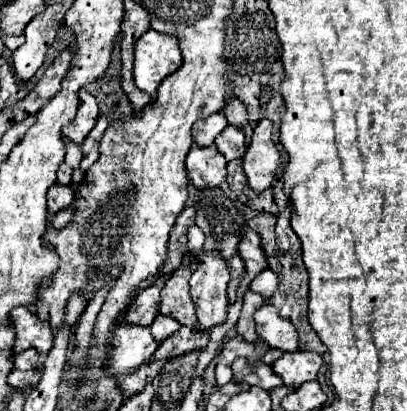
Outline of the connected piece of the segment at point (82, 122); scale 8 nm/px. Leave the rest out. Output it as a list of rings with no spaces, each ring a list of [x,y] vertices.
[[[86,90],[80,92],[80,108],[70,126],[64,128],[64,136],[76,144],[82,144],[98,120],[98,102]]]

